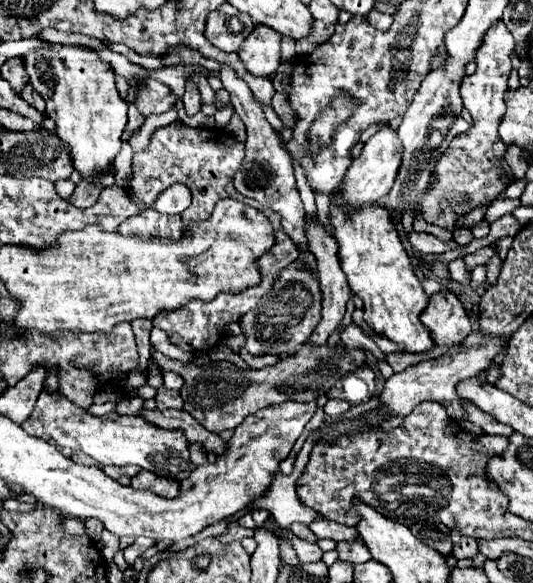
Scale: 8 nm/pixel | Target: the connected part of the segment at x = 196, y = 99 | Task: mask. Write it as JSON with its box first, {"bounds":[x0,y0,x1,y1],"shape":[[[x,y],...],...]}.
{"bounds":[183,79,201,115],"shape":[[[187,79],[185,83],[185,95],[183,95],[183,105],[187,115],[195,115],[201,109],[201,97],[199,97],[199,89],[195,85],[195,81]]]}

